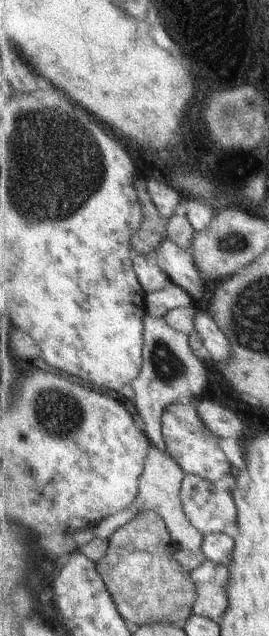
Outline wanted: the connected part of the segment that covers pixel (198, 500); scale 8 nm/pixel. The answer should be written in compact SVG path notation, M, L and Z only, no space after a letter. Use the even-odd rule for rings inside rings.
M189 473L183 479L181 498L184 511L205 537L237 526L238 508L231 491L220 491L214 482Z

